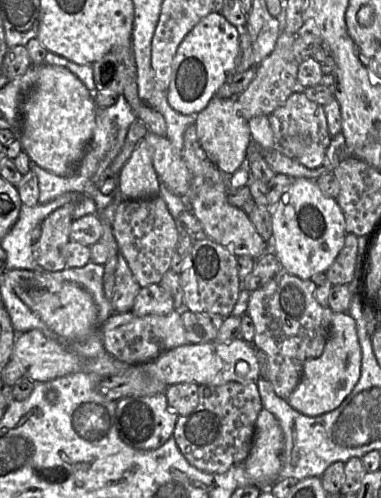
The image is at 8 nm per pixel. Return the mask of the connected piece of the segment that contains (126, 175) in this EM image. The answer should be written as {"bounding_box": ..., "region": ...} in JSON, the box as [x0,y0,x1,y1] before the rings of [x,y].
{"bounding_box":[118,139,160,200],"region":[[[143,139],[118,174],[118,193],[123,200],[139,200],[157,196],[159,191],[160,180],[153,167],[149,145]]]}

